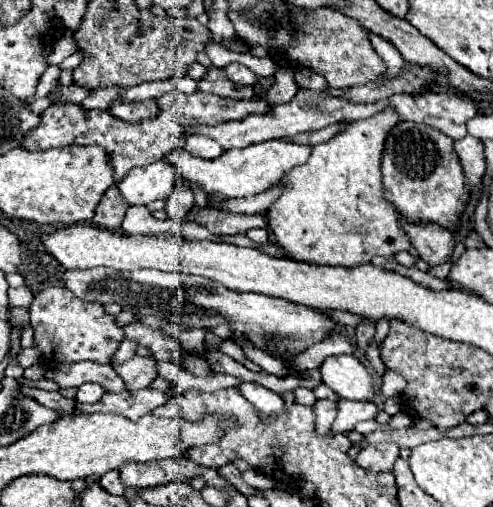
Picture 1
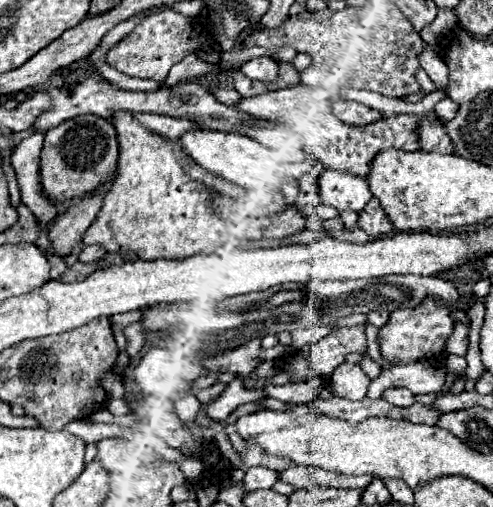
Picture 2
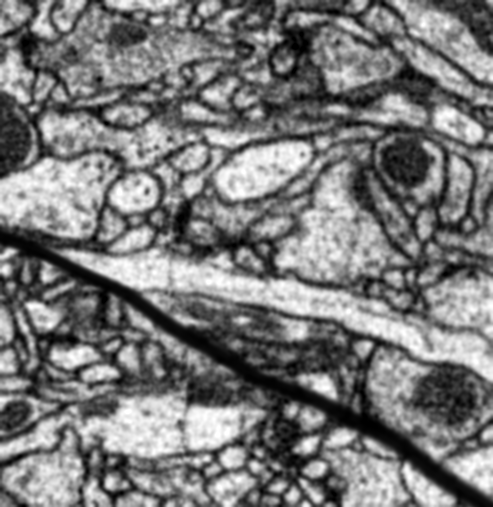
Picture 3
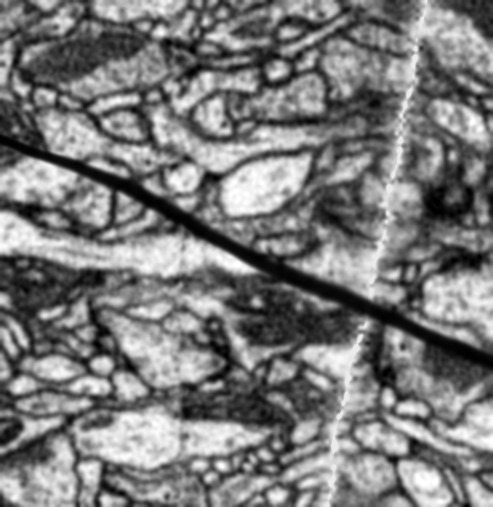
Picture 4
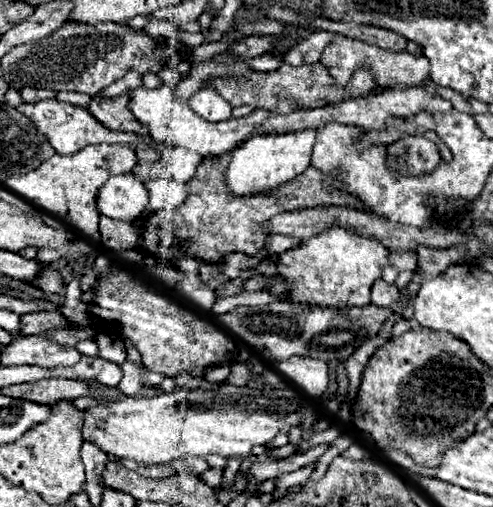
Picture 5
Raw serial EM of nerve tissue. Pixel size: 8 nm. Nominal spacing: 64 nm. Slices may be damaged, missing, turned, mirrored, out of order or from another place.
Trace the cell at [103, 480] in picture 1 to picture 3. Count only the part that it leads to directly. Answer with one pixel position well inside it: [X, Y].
[114, 481]

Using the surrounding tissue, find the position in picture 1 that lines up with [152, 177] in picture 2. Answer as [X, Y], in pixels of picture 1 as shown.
[343, 184]

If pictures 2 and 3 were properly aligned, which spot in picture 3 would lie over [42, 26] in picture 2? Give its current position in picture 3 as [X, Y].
[450, 38]

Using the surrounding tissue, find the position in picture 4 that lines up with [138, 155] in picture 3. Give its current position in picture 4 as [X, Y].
[135, 171]

